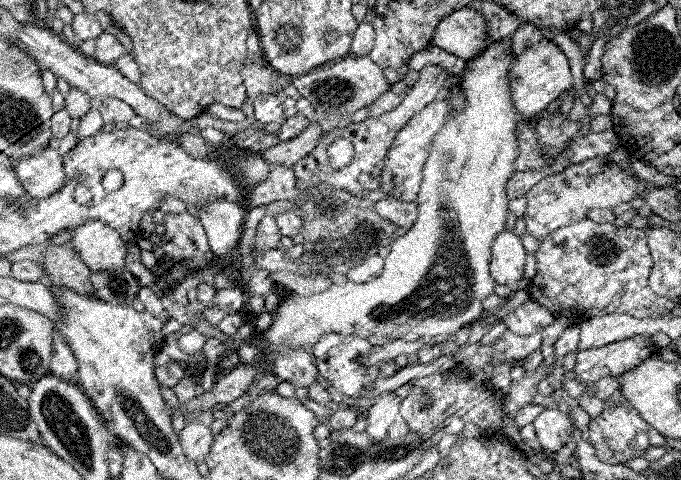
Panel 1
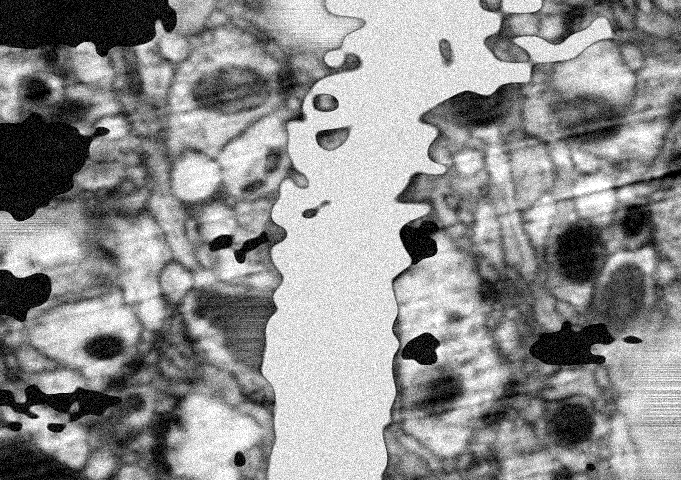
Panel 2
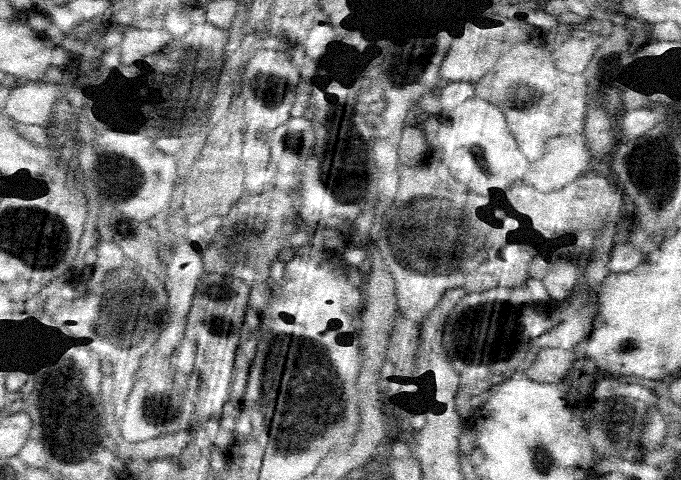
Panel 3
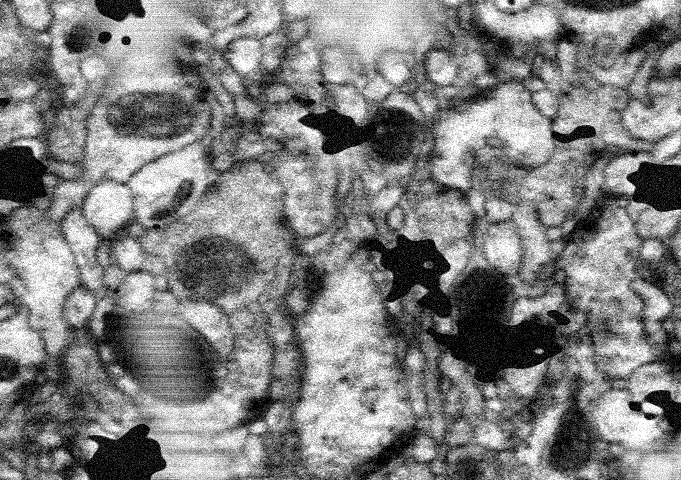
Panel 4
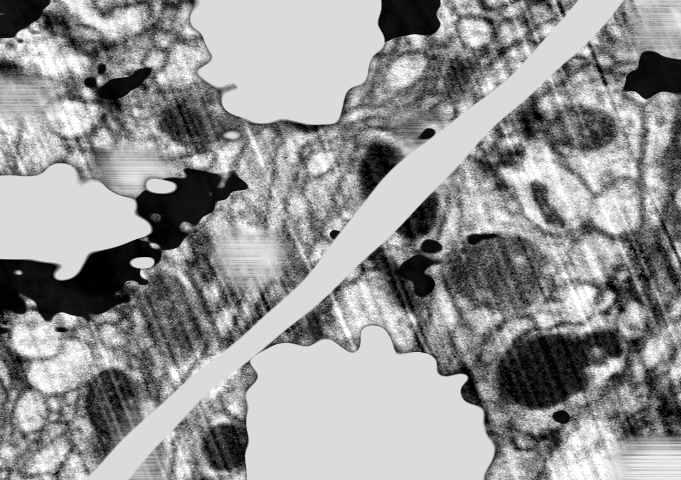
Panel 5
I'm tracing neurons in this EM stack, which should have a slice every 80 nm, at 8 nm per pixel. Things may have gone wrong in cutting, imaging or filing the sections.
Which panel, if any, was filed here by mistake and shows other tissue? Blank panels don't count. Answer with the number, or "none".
1

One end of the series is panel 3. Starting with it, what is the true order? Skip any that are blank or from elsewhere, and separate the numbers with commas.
3, 5, 2, 4

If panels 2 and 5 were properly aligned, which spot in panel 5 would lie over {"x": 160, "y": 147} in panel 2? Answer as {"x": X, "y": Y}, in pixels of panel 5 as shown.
{"x": 648, "y": 182}

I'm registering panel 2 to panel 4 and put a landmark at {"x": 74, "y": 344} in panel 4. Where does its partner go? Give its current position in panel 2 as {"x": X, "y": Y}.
{"x": 171, "y": 321}

